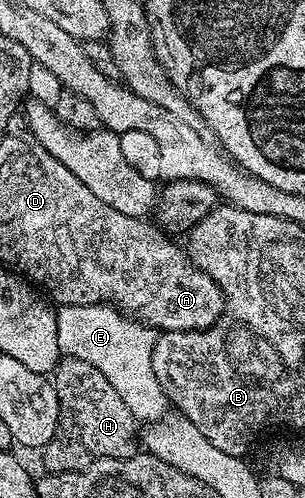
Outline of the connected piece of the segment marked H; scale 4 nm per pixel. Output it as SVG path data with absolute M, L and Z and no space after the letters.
M62 358L53 369L53 376L52 391L58 402L60 436L68 443L79 444L90 458L128 460L139 451L134 441L136 421L132 410L124 398L112 390L112 382L108 382L104 374L88 370L82 360Z

